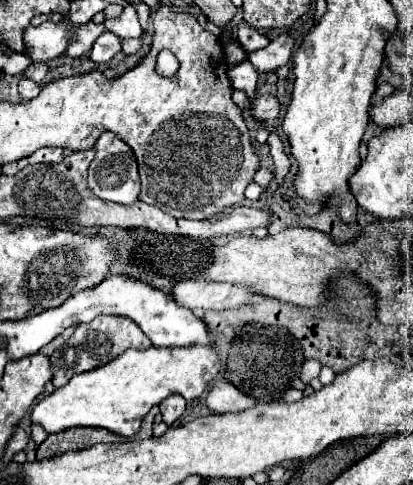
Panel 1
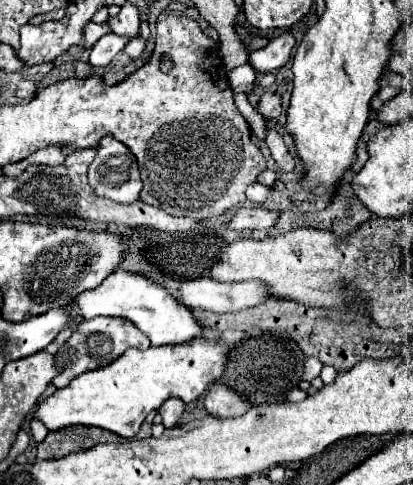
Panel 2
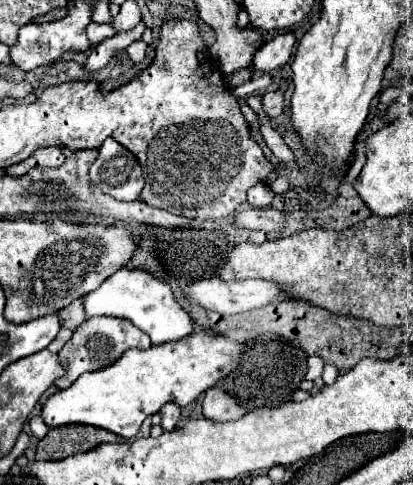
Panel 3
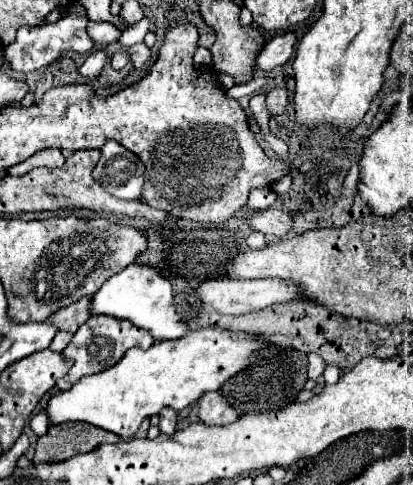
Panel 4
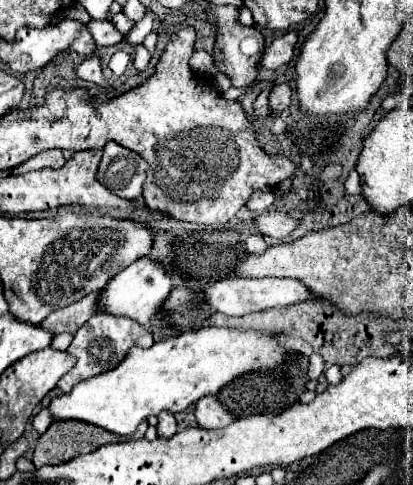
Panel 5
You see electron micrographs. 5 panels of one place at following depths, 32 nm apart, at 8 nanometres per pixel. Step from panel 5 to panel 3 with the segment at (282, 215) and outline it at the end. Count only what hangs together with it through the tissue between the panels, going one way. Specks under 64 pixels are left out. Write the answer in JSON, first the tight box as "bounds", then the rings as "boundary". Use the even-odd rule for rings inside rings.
{"bounds":[234,208,284,234],"boundary":[[[244,208],[234,216],[234,228],[262,230],[270,234],[278,232],[282,226],[284,226],[284,216],[274,208]]]}

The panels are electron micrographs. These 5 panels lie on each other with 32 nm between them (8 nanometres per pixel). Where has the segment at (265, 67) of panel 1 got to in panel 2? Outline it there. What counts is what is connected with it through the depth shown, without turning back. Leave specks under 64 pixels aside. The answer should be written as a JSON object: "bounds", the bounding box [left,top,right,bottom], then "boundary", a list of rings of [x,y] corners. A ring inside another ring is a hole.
{"bounds":[250,32,294,72],"boundary":[[[284,32],[272,38],[266,48],[254,50],[250,54],[250,64],[254,66],[256,72],[272,72],[276,68],[282,68],[292,54],[292,46],[294,46],[292,34]]]}

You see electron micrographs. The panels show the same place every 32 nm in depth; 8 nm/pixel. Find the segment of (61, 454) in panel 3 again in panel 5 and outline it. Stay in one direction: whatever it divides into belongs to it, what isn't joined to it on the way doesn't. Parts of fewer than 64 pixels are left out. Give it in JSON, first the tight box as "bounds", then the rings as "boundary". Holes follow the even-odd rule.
{"bounds":[32,420,124,466],"boundary":[[[78,420],[52,422],[50,428],[40,436],[32,462],[34,466],[60,464],[74,456],[94,452],[104,444],[120,442],[120,440],[124,438],[104,428],[96,428],[94,424],[84,424]]]}

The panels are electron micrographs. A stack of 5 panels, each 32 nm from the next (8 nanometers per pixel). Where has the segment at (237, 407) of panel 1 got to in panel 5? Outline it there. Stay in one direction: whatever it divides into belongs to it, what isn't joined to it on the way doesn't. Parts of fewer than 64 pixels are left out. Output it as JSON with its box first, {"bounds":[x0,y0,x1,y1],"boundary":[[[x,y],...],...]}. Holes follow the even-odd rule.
{"bounds":[196,396,236,428],"boundary":[[[204,396],[196,404],[196,420],[204,428],[224,428],[236,420],[232,412],[218,400],[218,396]]]}

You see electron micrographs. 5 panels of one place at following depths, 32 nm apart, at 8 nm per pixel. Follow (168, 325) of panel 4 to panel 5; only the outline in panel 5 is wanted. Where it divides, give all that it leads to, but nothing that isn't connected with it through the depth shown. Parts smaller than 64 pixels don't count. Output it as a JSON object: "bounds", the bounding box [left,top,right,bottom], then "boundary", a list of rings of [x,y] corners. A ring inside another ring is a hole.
{"bounds":[96,258,182,338],"boundary":[[[140,258],[134,264],[130,264],[126,270],[122,270],[120,274],[116,274],[114,278],[110,278],[106,282],[106,286],[102,288],[102,292],[96,300],[96,312],[106,312],[112,316],[130,318],[136,324],[152,330],[152,334],[156,334],[160,338],[162,336],[174,338],[174,336],[182,334],[182,328],[178,328],[172,322],[172,314],[164,308],[170,298],[170,290],[172,290],[172,280],[164,272],[162,264],[154,262],[150,258]]]}

